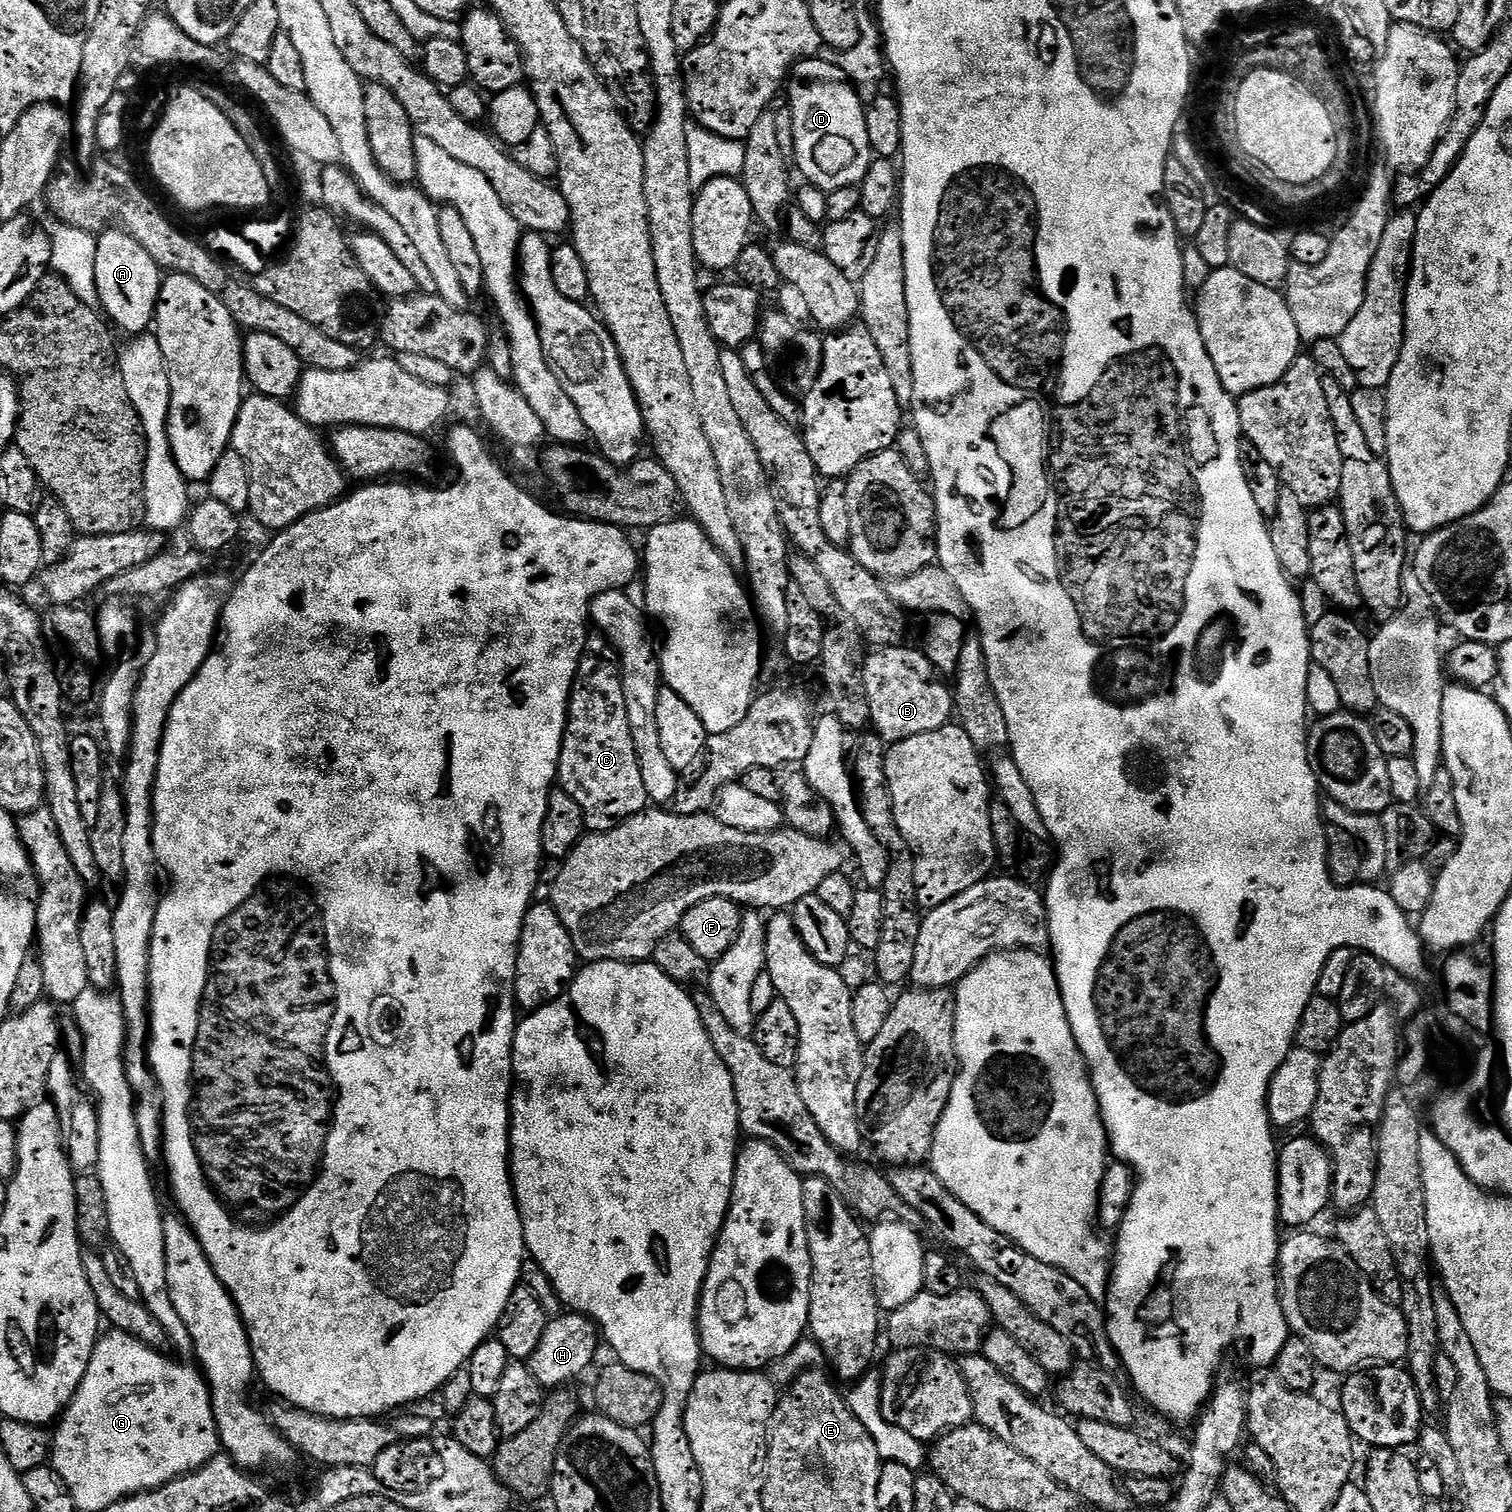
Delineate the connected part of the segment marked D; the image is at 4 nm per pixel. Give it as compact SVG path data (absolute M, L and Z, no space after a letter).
M813 58L811 60L802 60L799 64L793 67L790 76L791 79L787 81L786 93L788 92L788 100L786 100L787 107L792 109L792 117L794 118L794 164L800 167L800 172L804 175L803 179L814 185L816 188L821 188L822 191L829 193L834 190L842 190L846 186L858 186L866 178L866 172L870 170L874 153L870 146L870 134L866 134L866 114L864 113L866 104L860 99L859 91L846 79L844 71L837 68L831 59Z

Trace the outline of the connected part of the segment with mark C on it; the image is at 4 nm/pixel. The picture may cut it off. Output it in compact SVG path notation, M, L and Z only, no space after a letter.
M589 651L580 660L568 699L568 721L556 767L559 791L570 794L570 798L578 802L584 815L585 829L592 834L617 828L650 804L642 773L638 770L638 754L634 754L634 738L630 738L630 717L626 715L626 694L622 690L624 675L620 672L620 661L615 651L607 651Z

